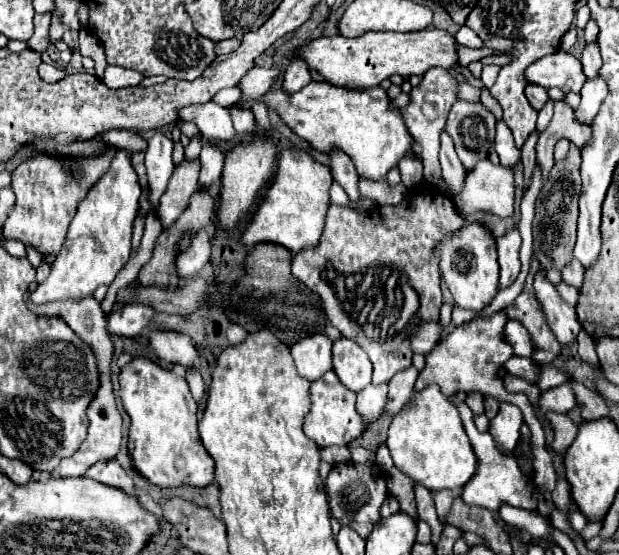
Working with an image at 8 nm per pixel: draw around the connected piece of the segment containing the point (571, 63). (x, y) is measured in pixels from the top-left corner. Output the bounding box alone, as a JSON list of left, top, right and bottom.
[524,50,586,92]

